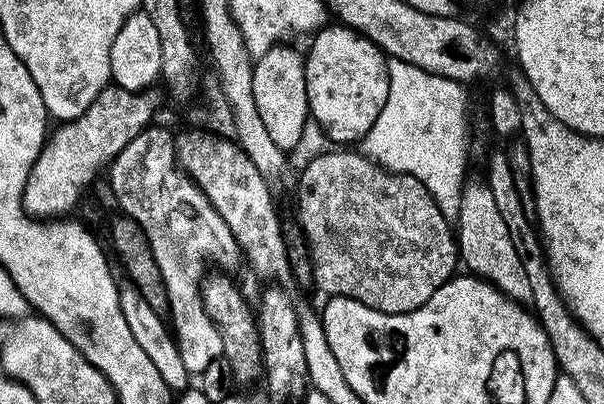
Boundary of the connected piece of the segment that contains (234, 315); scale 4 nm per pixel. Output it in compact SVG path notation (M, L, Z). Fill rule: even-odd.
M211 273L202 284L202 303L206 315L216 324L222 341L222 357L232 364L235 383L242 388L250 388L254 381L263 377L262 345L255 309L242 295L241 285L233 282L226 274ZM211 277L211 278L210 278Z

